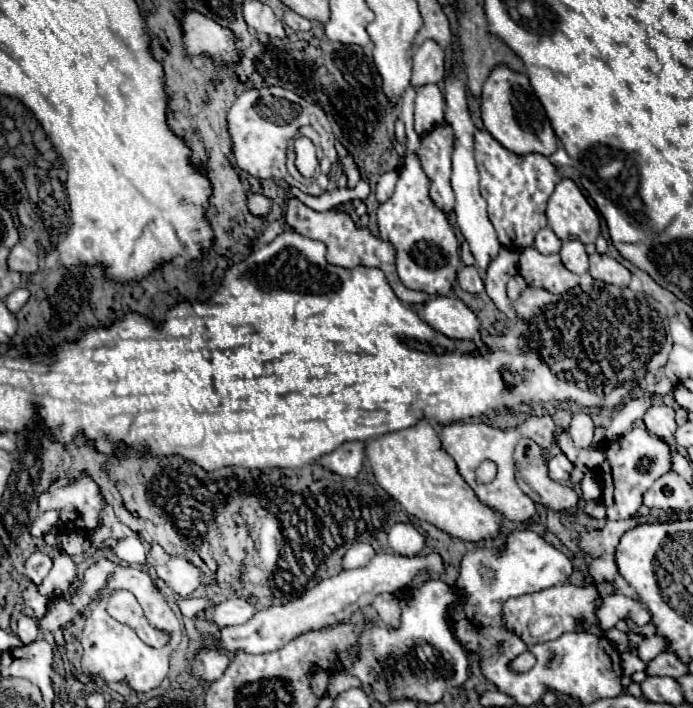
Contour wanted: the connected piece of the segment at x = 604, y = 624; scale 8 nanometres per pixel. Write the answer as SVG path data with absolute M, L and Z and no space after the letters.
M609 594L603 596L603 604L597 610L597 620L601 628L613 628L621 618L631 618L637 626L645 626L651 616L647 610L643 610L635 600L623 596L623 594Z

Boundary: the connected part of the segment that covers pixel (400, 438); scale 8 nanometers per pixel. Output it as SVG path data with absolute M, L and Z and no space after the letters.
M421 420L409 430L399 430L395 436L381 436L367 442L367 460L377 482L401 506L419 520L431 522L439 530L461 538L463 542L493 540L499 536L503 514L475 498L471 486L459 474L455 460L443 450L437 432L427 420Z

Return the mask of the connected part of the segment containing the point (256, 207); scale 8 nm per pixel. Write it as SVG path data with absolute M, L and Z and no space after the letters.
M249 194L249 210L255 214L255 216L265 216L271 208L271 202L269 198L261 196L261 194Z

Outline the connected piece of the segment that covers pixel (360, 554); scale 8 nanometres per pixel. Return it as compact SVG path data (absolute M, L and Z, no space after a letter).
M353 544L343 556L343 569L361 568L369 564L373 556L375 556L375 550L369 544Z

